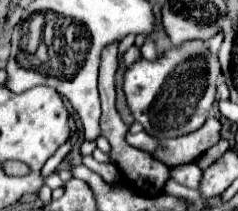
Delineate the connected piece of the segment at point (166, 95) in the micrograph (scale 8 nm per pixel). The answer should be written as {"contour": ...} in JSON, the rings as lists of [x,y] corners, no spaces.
{"contour":[[[186,42],[186,46],[168,50],[156,62],[148,62],[144,58],[134,62],[124,74],[124,94],[136,122],[140,122],[150,136],[156,136],[160,140],[178,138],[198,130],[206,122],[208,112],[212,110],[216,100],[216,80],[220,74],[222,72],[218,66],[218,58],[210,50],[206,50],[202,42]]]}

